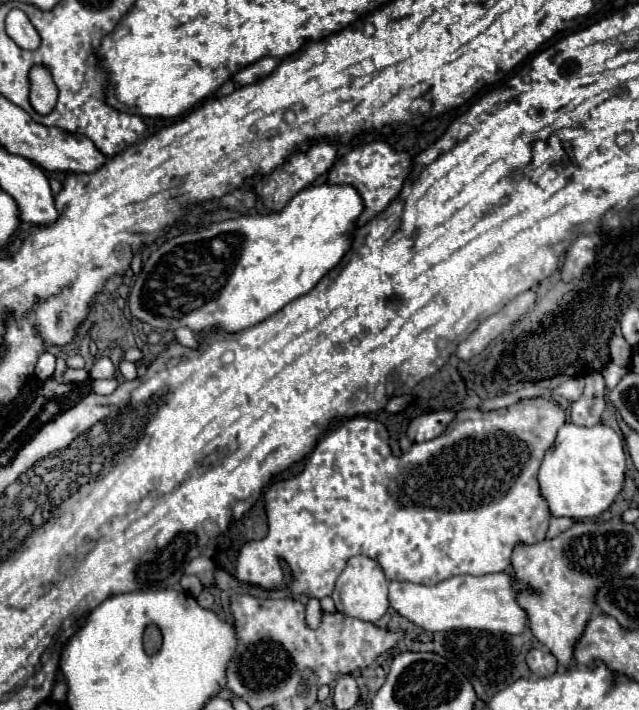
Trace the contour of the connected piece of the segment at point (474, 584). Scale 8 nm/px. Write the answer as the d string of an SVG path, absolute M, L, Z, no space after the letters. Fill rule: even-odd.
M509 572L487 576L453 576L435 586L391 582L389 602L401 616L431 632L461 628L523 634L527 628L527 614L523 614L523 608L517 602L517 590L513 588L513 582L513 574Z

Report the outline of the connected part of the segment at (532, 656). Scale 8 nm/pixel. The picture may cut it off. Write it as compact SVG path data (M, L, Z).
M539 648L529 650L529 654L527 654L527 664L529 664L531 672L537 674L537 676L551 676L551 674L555 674L555 670L557 670L557 660L555 660L555 656L553 656L551 652L543 652L543 650L539 650Z

